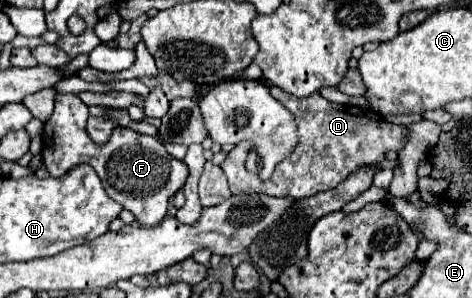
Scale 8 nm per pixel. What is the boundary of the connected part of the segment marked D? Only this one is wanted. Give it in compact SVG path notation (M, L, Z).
M271 86L271 94L277 100L281 100L285 108L293 110L293 114L297 116L297 124L301 126L301 142L297 146L297 152L285 158L285 162L277 164L269 180L261 180L255 174L245 170L243 162L251 146L249 144L235 146L229 152L227 160L221 164L233 194L263 192L263 194L293 196L293 198L315 196L323 190L335 188L357 168L363 168L373 162L381 162L387 150L399 150L403 146L403 136L407 134L405 126L389 124L381 114L373 110L333 104L325 100L319 92L311 94L309 98L297 98L293 94L285 94L285 90L277 86Z

